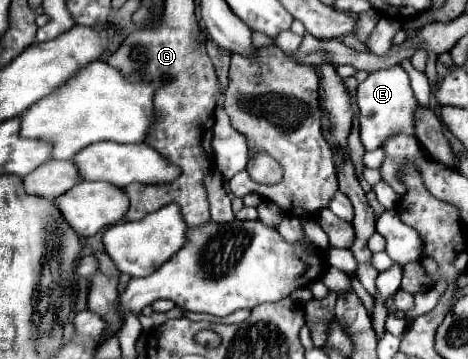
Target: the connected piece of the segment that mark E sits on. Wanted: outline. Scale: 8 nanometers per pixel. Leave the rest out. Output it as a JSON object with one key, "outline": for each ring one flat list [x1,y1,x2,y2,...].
{"outline":[[394,65,390,69,382,69,382,71,370,73,366,77,366,81,362,81,358,85,356,105,360,109,360,113,358,113,360,141,362,141,366,151,378,149,392,133,414,133,412,113,414,113,418,101,412,95,410,77,400,65]]}

